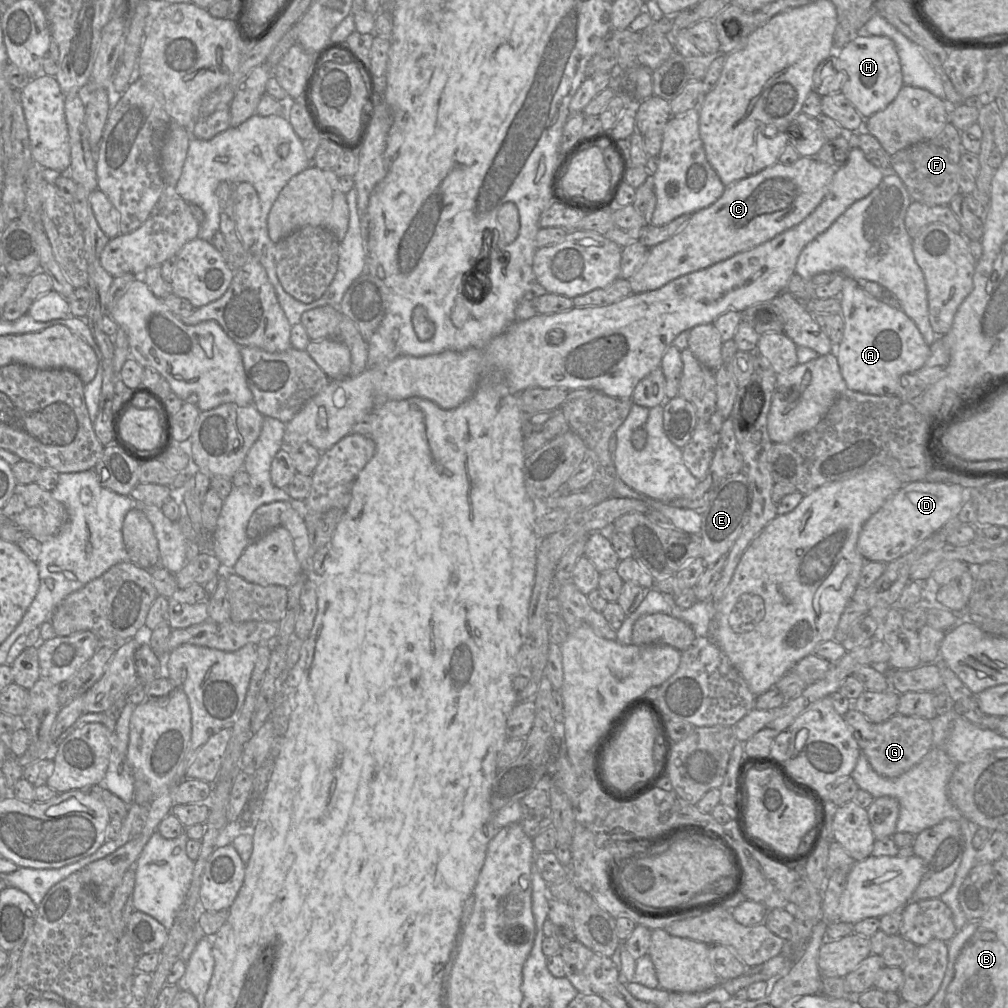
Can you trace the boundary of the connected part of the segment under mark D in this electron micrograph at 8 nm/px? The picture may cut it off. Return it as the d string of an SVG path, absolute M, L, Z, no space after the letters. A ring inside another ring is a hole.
M925 480L904 484L863 525L857 542L857 550L866 561L889 563L896 560L956 516L966 499L967 490L959 484L928 482Z

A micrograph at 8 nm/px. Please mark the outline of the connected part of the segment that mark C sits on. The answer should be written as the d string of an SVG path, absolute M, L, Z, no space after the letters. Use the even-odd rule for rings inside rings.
M800 156L793 164L784 165L777 162L726 186L724 193L716 202L692 213L685 225L671 238L649 248L645 260L629 278L632 293L639 294L659 289L680 276L708 268L738 253L748 251L798 224L823 200L835 171L835 167L819 161L816 157Z

